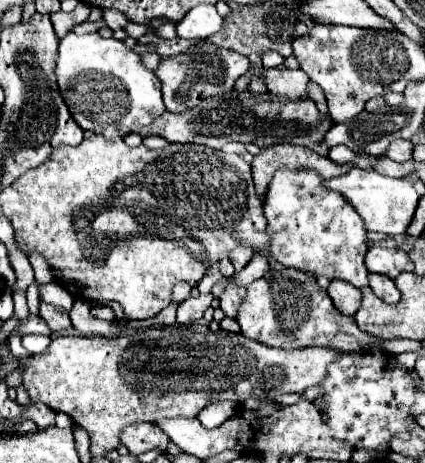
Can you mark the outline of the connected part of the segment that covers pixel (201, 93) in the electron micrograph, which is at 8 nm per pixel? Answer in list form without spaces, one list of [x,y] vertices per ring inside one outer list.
[[[201,42],[195,48],[187,50],[185,56],[181,56],[181,58],[179,56],[163,58],[159,68],[155,70],[157,78],[163,84],[165,106],[169,112],[175,112],[175,114],[195,108],[197,98],[213,98],[223,92],[229,92],[233,88],[233,84],[237,82],[237,78],[241,78],[247,72],[251,72],[251,62],[247,56],[207,44],[207,42]]]

